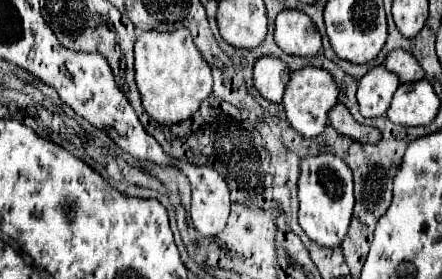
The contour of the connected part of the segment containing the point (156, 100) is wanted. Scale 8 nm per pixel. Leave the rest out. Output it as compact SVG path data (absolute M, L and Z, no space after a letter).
M188 29L172 33L144 31L134 45L136 53L136 83L142 95L142 105L148 115L164 125L190 119L200 103L212 93L212 71Z

